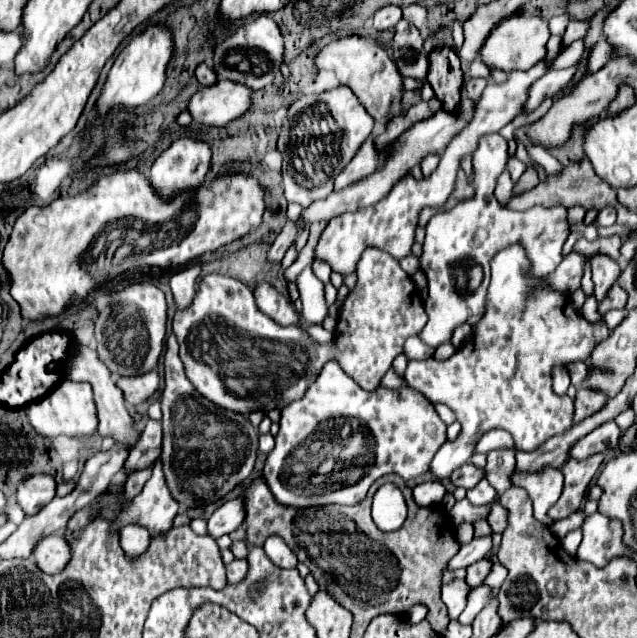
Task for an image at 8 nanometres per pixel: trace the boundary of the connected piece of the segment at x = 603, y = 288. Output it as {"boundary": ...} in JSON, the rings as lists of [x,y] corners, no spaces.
{"boundary":[[[594,253],[590,257],[590,265],[592,265],[592,281],[594,281],[594,295],[598,301],[602,301],[608,293],[608,289],[612,287],[612,283],[616,281],[616,277],[620,275],[620,267],[616,261],[612,261],[608,255],[604,253]]]}

